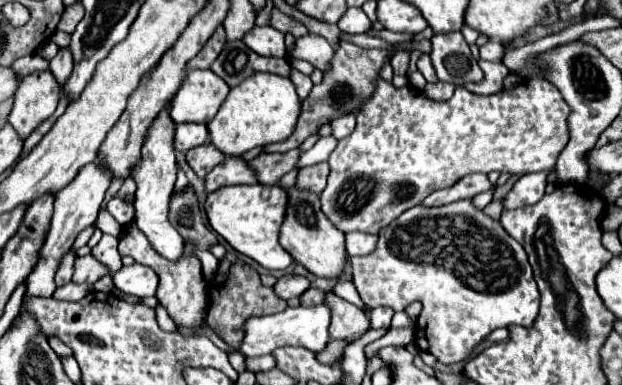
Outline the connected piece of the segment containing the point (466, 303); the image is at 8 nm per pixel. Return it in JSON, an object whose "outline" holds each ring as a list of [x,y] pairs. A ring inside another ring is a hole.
{"outline":[[[468,199],[456,201],[442,207],[412,207],[402,213],[396,221],[380,229],[378,247],[366,257],[350,259],[354,285],[362,297],[362,301],[374,309],[380,305],[392,307],[394,311],[402,311],[412,301],[422,301],[422,313],[416,321],[415,341],[420,351],[432,353],[438,361],[450,365],[466,359],[472,349],[494,329],[524,325],[532,327],[540,313],[540,291],[534,281],[532,267],[528,263],[524,247],[510,237],[500,223],[486,217],[480,209],[476,209]],[[408,257],[446,257],[448,267],[434,263],[420,263]]]}

